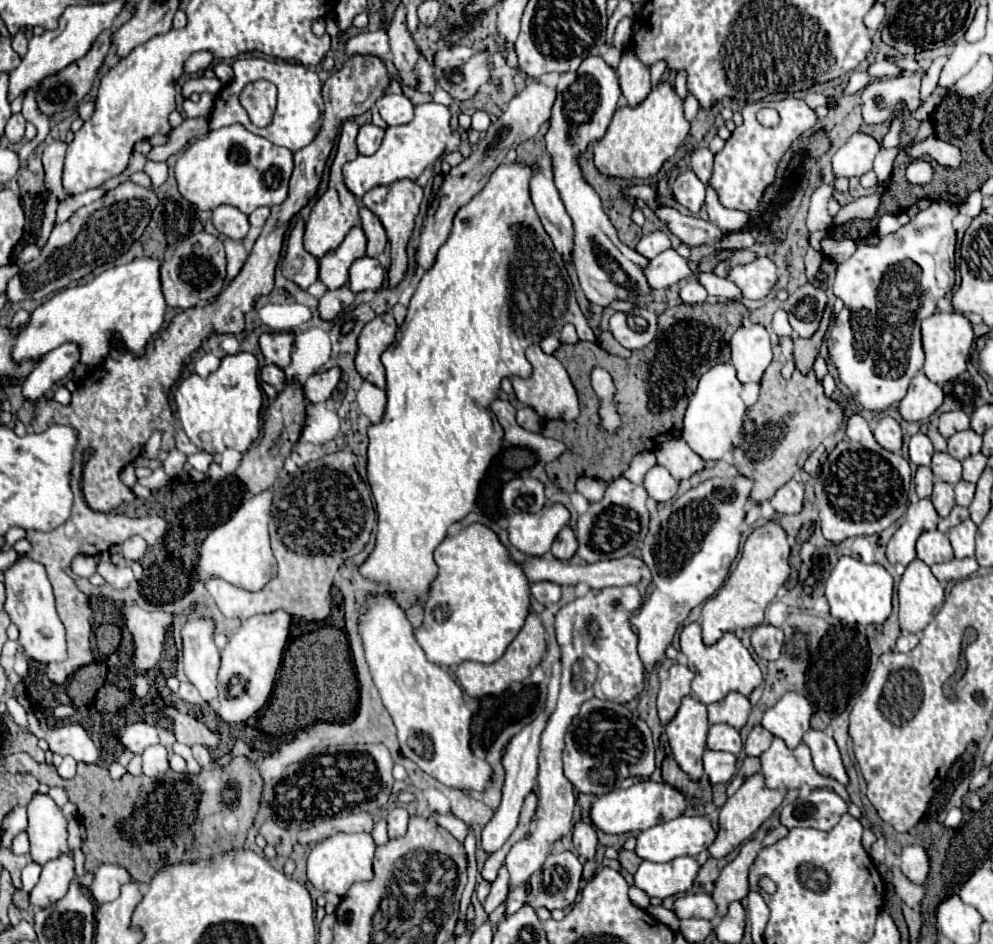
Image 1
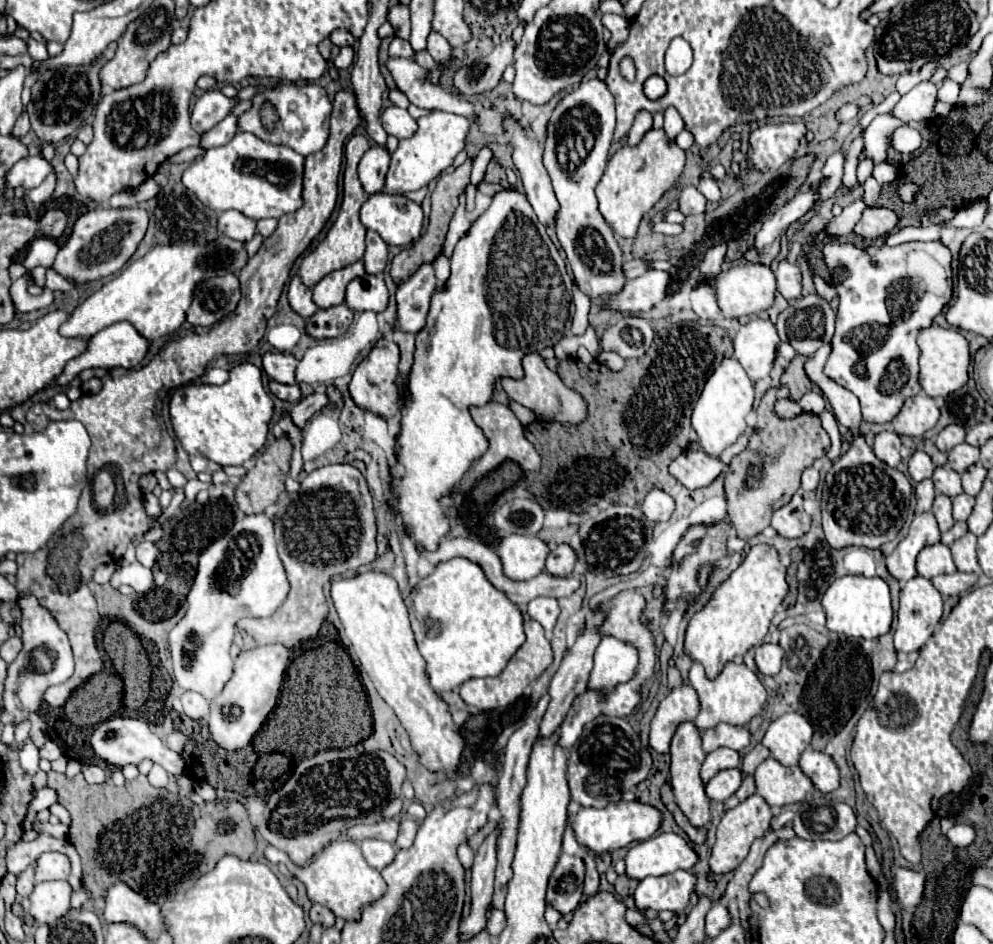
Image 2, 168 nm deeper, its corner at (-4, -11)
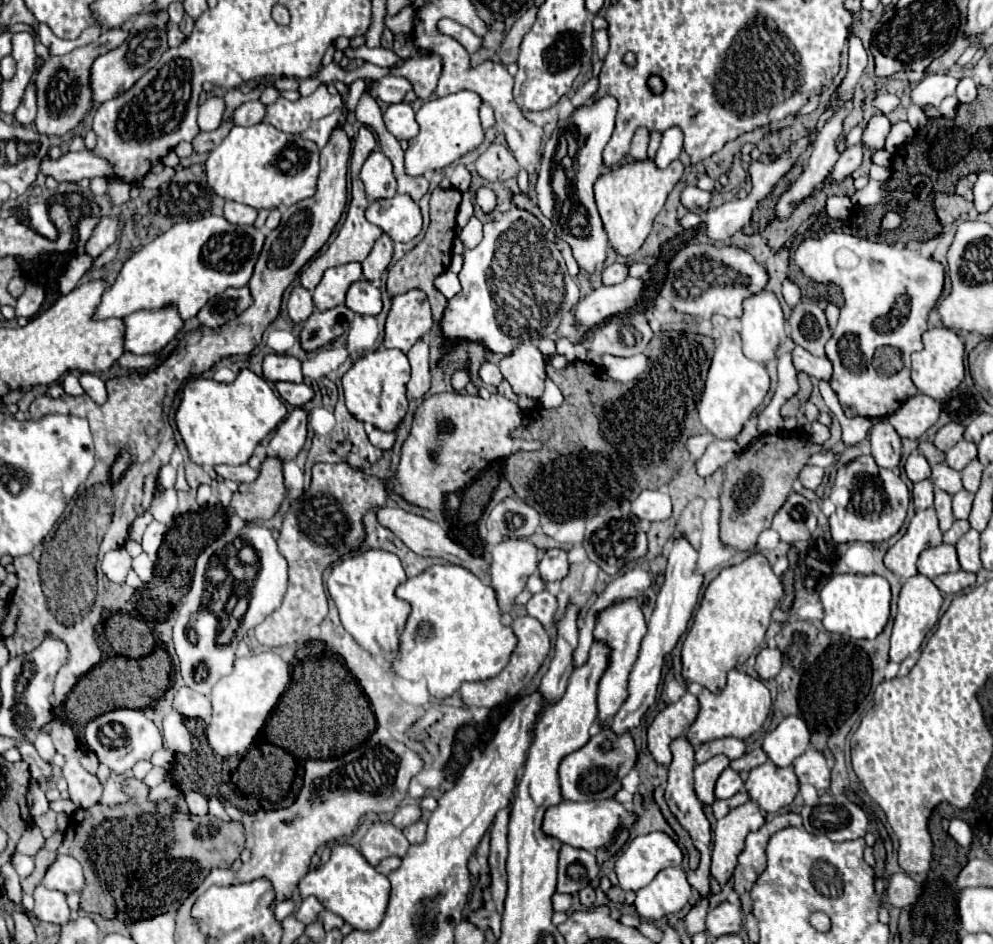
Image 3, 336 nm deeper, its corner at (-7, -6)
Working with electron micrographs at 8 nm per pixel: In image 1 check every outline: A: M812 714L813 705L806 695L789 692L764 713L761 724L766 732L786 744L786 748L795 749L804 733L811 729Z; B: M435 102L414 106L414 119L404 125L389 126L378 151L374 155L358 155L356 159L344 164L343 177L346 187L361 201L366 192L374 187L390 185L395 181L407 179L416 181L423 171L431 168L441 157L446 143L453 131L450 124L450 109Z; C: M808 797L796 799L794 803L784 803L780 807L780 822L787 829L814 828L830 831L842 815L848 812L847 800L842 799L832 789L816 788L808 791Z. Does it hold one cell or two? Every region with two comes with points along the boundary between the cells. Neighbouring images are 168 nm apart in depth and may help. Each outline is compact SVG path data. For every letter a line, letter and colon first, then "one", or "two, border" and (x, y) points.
A: one
B: one
C: one

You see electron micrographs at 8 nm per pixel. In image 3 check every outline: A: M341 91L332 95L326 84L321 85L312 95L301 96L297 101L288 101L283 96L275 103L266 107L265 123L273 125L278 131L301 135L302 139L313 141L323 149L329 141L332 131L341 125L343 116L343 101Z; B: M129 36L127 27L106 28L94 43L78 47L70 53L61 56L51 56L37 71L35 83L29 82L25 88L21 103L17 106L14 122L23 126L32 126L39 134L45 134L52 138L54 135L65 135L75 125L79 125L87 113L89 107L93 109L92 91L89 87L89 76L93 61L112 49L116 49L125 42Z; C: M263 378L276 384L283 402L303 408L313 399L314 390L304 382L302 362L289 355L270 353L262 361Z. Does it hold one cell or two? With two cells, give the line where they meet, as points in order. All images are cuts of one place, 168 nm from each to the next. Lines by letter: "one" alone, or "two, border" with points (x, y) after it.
A: one
B: two, border (35, 82), (37, 86), (37, 110), (32, 125)
C: two, border (303, 382), (279, 381), (276, 384)

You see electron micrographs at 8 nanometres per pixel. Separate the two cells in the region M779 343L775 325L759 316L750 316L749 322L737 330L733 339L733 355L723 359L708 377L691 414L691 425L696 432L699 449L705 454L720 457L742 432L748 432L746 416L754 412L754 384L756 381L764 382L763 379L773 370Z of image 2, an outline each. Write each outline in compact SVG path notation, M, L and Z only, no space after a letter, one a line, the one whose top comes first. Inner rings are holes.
M750 316L746 325L741 325L733 339L733 358L740 362L746 375L752 382L764 382L773 370L775 359L778 358L777 346L780 343L780 337L777 334L775 325L769 320L762 319L759 316Z
M733 356L723 359L708 377L691 414L691 425L696 432L699 449L705 454L720 457L726 448L738 440L742 432L748 432L746 416L754 412L754 384Z

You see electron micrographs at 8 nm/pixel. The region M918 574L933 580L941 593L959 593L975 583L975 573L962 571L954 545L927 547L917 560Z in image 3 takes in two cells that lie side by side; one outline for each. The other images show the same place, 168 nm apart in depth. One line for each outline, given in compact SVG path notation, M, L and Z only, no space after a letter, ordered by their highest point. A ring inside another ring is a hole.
M943 542L936 547L924 549L919 554L916 566L918 574L925 575L931 580L944 573L961 570L955 546Z
M959 570L955 573L944 573L932 580L941 593L959 593L975 583L975 573Z

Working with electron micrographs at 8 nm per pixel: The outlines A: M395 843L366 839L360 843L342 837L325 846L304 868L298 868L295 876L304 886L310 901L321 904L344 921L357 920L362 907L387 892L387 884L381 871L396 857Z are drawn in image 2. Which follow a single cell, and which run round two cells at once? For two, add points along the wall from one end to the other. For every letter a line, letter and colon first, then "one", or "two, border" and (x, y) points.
A: two, border (359, 843), (363, 857), (371, 866), (380, 871)

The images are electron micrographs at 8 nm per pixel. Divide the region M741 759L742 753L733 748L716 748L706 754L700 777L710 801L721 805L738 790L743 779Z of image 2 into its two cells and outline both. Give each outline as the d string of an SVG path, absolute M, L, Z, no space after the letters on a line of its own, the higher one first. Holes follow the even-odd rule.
M716 748L716 750L706 754L700 770L700 777L703 784L707 784L710 778L713 778L722 770L740 768L742 753L734 751L733 748Z
M732 768L718 772L705 785L705 792L712 802L721 805L740 787L743 773L740 768Z

